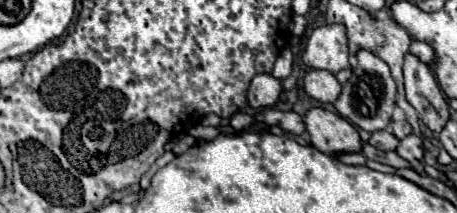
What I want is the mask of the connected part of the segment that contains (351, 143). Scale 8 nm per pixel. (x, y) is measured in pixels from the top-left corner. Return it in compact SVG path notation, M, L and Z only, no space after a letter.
M312 108L306 114L304 124L310 134L312 146L328 156L338 156L344 152L362 152L362 140L356 128L334 112Z

